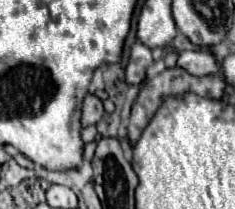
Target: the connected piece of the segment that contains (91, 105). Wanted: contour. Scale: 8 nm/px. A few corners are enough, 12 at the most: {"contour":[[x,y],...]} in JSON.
{"contour":[[84,98],[82,126],[98,124],[104,116],[102,100]]}

